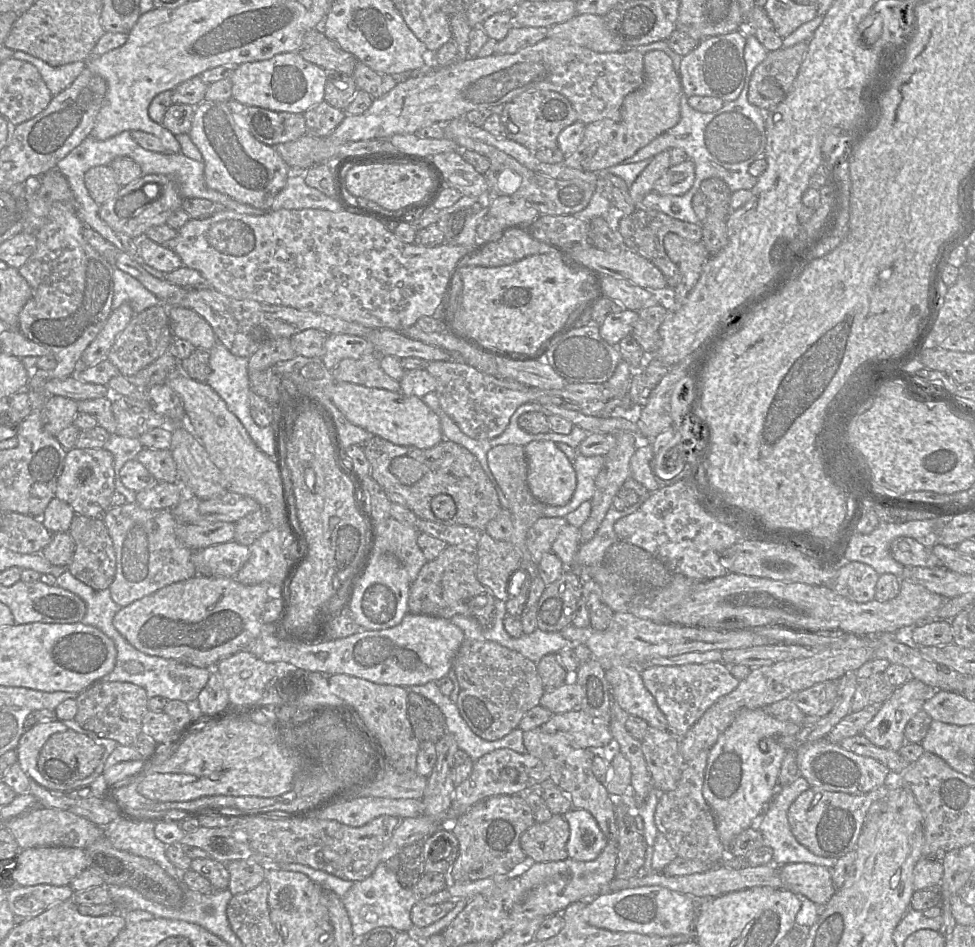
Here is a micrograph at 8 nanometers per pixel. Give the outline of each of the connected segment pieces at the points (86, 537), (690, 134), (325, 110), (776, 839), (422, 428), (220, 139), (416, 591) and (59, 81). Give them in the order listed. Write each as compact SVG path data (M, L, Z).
M75 514L68 532L75 544L73 558L67 567L68 571L95 590L109 588L116 573L116 553L103 520Z
M748 32L744 46L746 73L743 89L737 99L724 102L723 106L709 113L699 112L688 103L688 97L682 93L680 98L680 119L672 128L666 130L633 156L622 163L631 164L645 159L652 159L658 153L672 148L681 148L695 164L695 178L692 187L683 195L660 195L655 191L649 192L642 200L641 206L663 212L672 218L700 224L692 207L692 198L699 190L703 180L711 177L722 179L731 192L740 189L751 190L757 183L758 177L751 175L748 168L752 162L764 157L766 145L765 111L748 101L750 77L755 67L767 56L767 49L757 37Z
M324 100L303 114L308 135L328 136L345 119L347 112L333 107Z
M802 776L793 781L789 786L779 787L768 808L756 823L757 829L763 836L764 845L773 849L772 862L776 866L790 863L808 863L832 869L836 864L836 859L820 857L813 854L810 850L801 845L791 832L787 817L788 810L796 798L809 788L810 785L808 781Z
M334 383L331 400L353 424L396 445L428 449L444 438L439 416L422 398L353 383Z
M203 100L199 103L195 107L192 126L188 135L202 154L206 185L242 204L258 209L269 208L293 172L273 146L258 141L250 134L237 117L232 114L227 102Z
M448 545L434 560L427 561L417 578L411 582L408 612L444 619L464 615L475 619L482 628L490 628L494 623L495 597L491 590L477 579L477 561L477 549Z
M14 51L12 57L27 61L36 67L52 96L59 94L70 86L87 66L87 60L82 60L62 66L52 67L41 59L22 51Z

